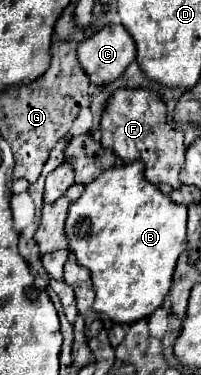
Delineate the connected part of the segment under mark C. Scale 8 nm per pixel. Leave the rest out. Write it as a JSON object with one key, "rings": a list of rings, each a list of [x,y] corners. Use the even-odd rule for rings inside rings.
{"rings":[[[110,23],[78,45],[78,61],[94,85],[118,79],[134,59],[136,43],[122,25]]]}

